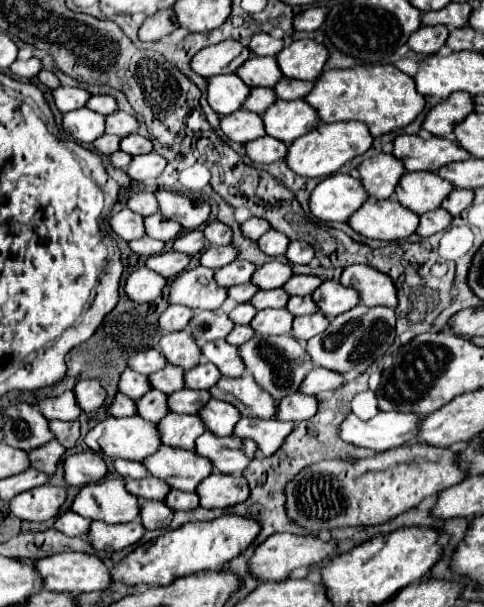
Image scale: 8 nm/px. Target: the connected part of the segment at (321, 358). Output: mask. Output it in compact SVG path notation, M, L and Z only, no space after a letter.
M357 305L347 313L341 313L333 319L333 323L311 341L307 341L307 353L315 365L337 371L349 373L353 369L365 371L373 361L377 361L395 339L395 311L391 307L367 307Z

